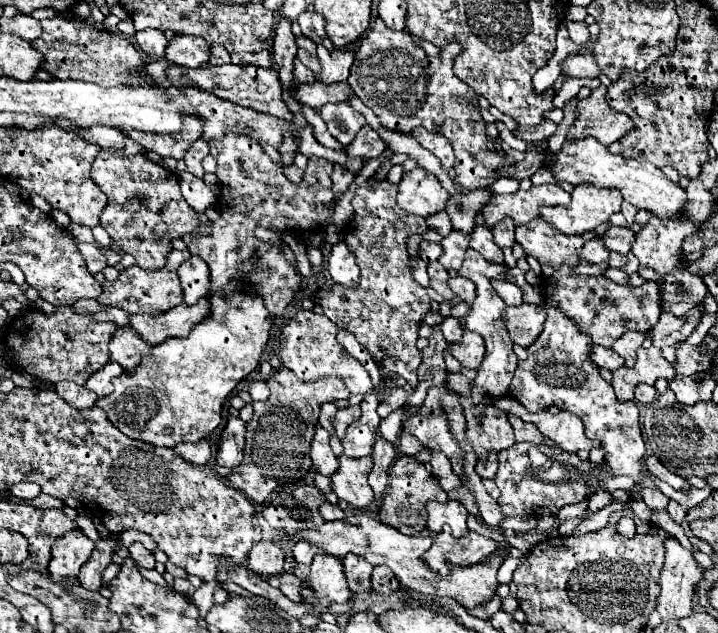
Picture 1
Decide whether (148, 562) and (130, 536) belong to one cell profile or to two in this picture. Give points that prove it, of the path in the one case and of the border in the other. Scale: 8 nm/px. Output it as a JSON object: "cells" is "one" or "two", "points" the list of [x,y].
{"cells":"two","points":[[128,548],[133,542],[141,542],[149,552],[153,553]]}

